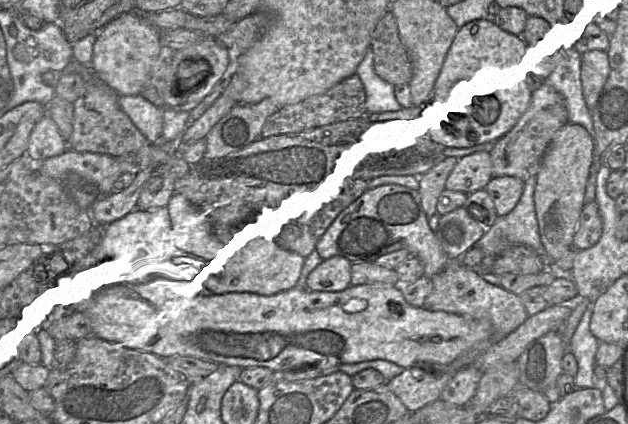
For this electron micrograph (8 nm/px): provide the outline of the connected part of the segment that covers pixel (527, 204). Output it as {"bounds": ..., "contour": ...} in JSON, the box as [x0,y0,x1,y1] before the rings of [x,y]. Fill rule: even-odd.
{"bounds":[471,177,553,267],"contour":[[[529,177],[515,207],[507,214],[497,216],[492,226],[471,248],[479,248],[485,255],[497,256],[511,245],[525,245],[541,253],[547,267],[553,261],[545,257],[534,206],[536,178]]]}

